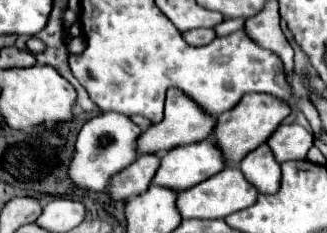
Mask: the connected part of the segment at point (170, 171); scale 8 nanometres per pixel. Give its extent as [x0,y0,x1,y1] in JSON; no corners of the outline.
[153,139,227,191]

